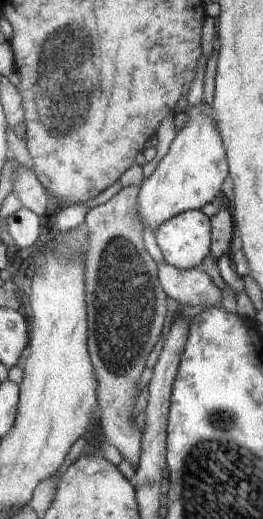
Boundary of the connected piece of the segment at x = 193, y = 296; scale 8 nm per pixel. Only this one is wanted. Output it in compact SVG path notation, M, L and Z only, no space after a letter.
M156 264L160 285L167 297L183 306L222 307L221 289L198 268L179 270L170 264Z

